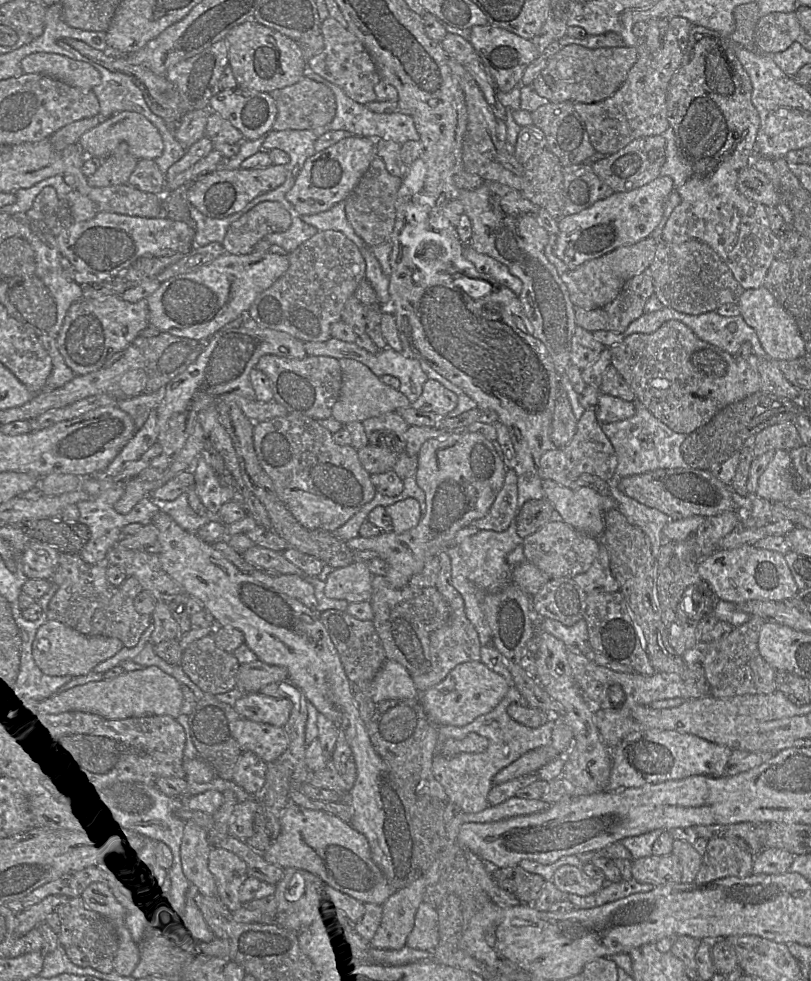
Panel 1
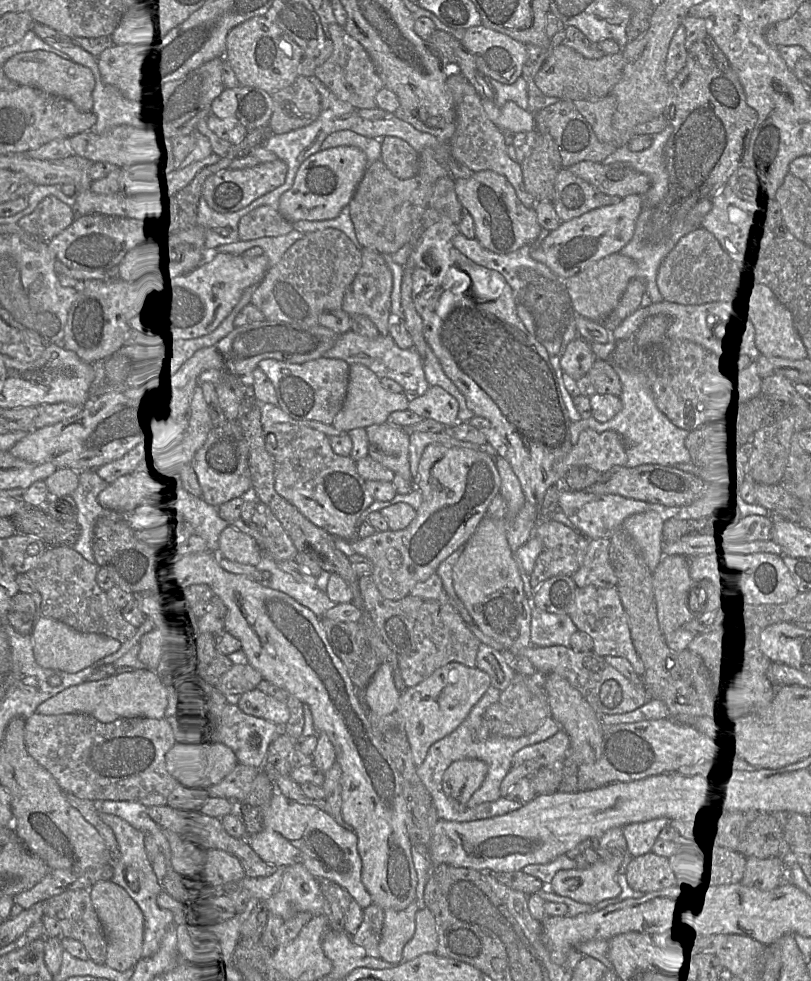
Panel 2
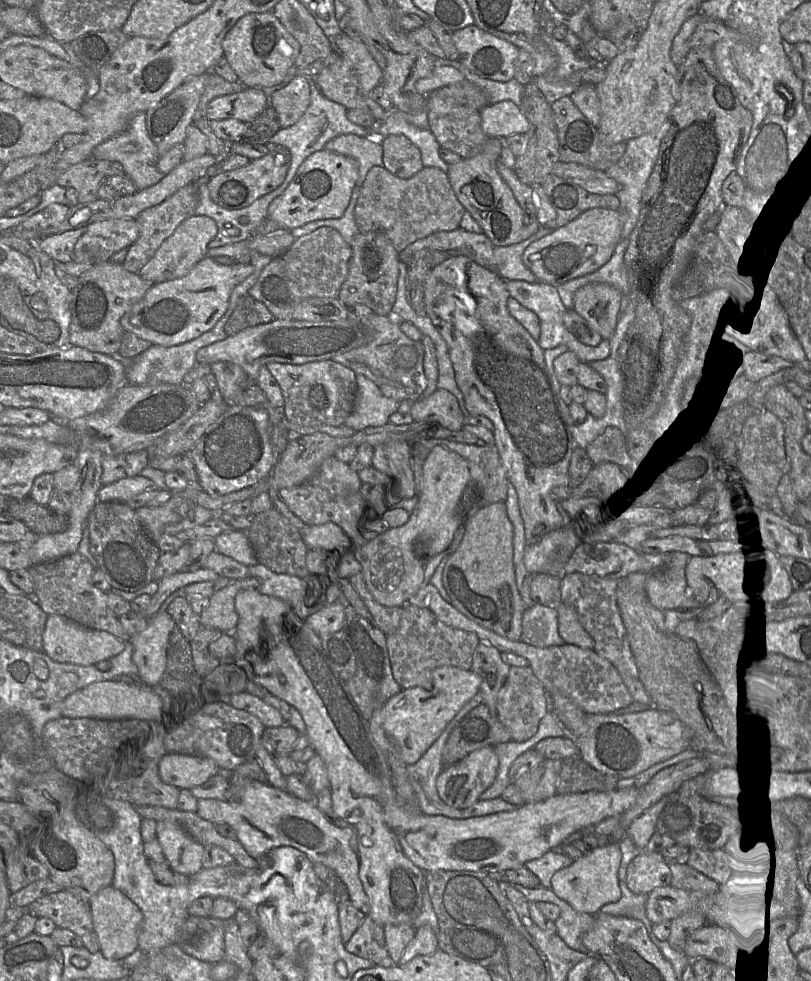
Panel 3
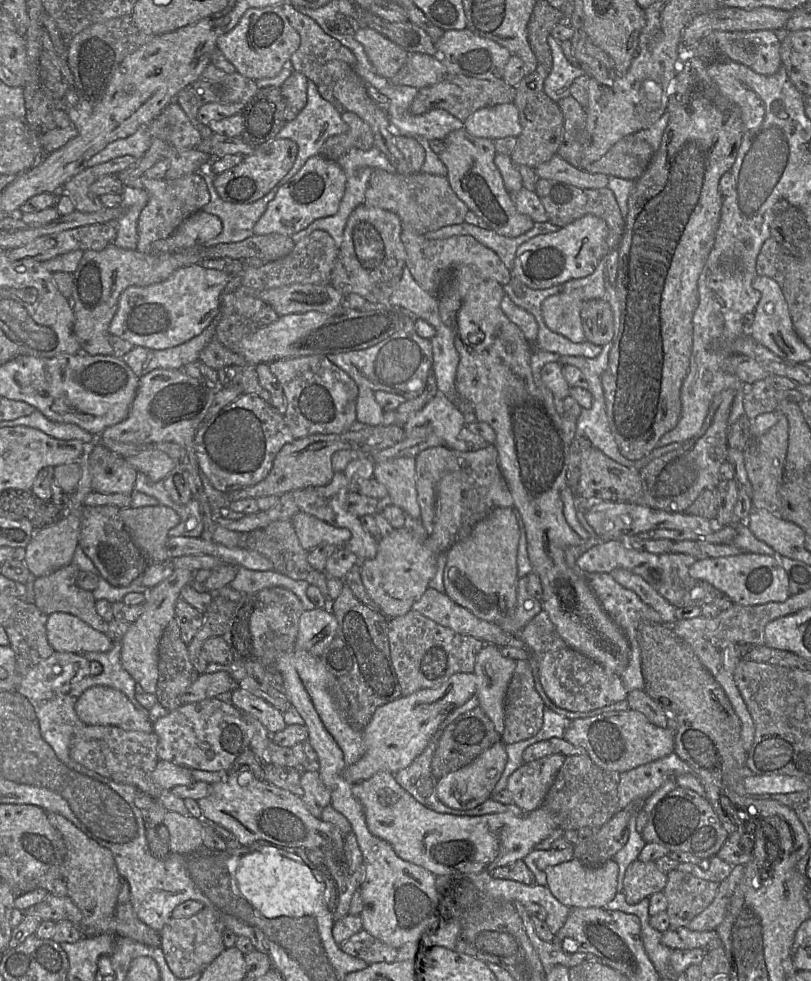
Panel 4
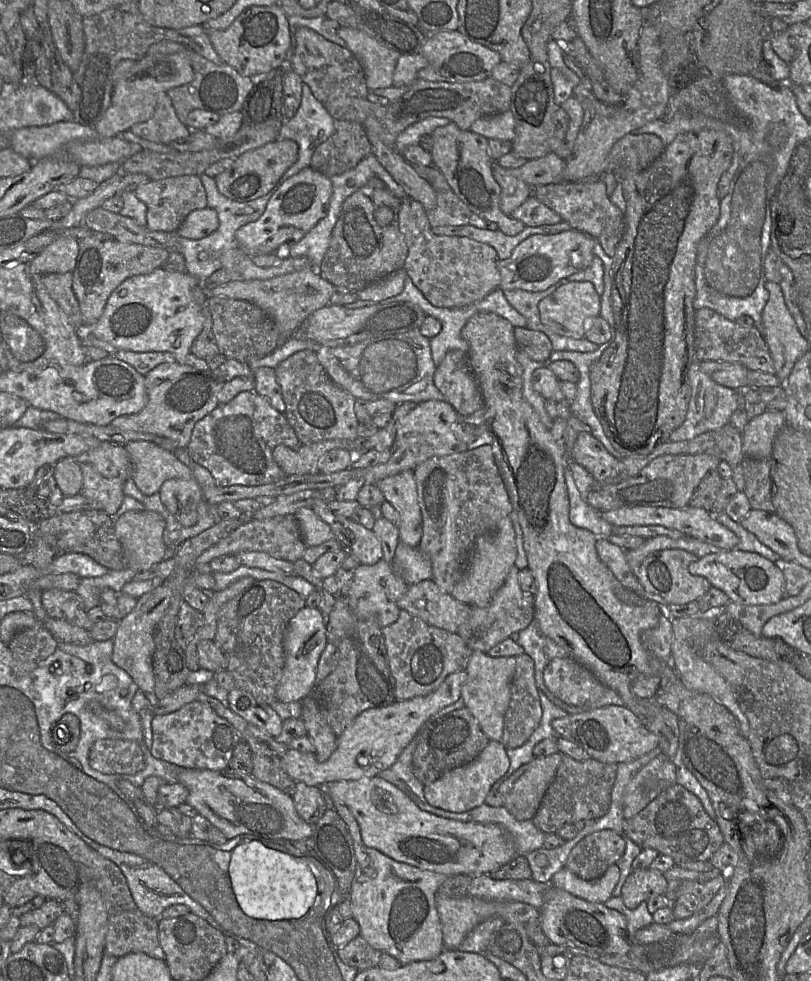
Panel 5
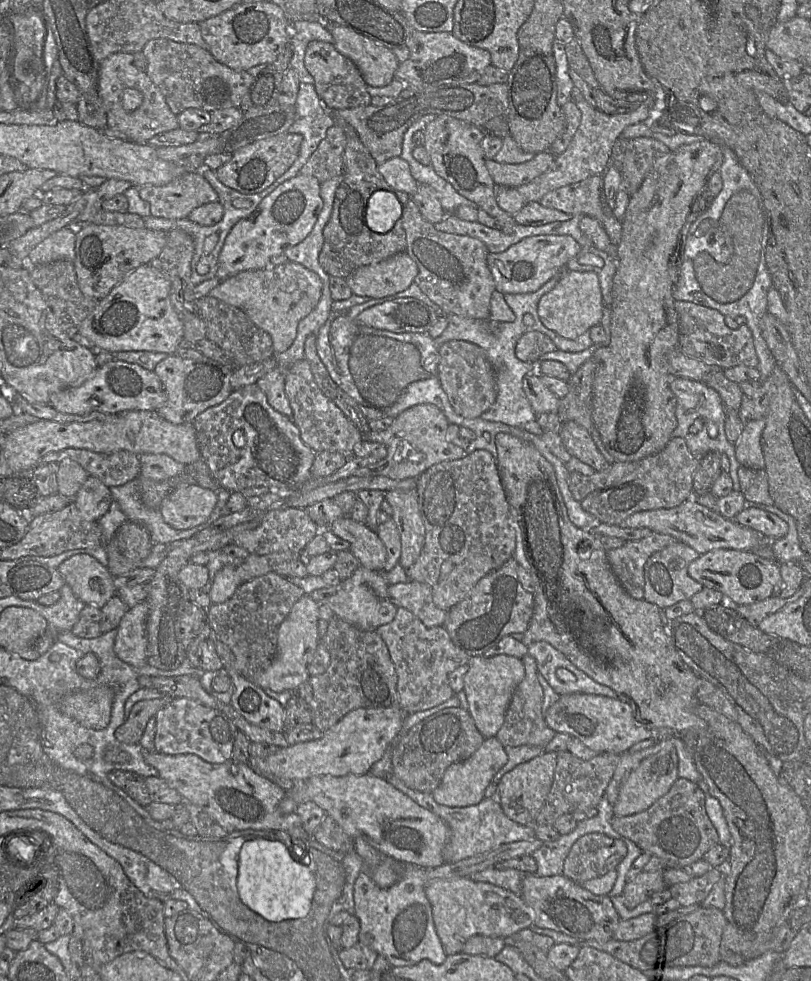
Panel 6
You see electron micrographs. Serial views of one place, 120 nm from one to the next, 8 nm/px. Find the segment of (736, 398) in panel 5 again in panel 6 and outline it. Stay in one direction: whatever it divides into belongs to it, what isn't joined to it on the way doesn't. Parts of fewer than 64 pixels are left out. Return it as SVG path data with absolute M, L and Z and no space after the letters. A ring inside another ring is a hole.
M674 377L670 382L670 389L676 397L675 416L677 419L677 426L672 432L672 438L683 438L690 453L695 457L702 457L709 452L726 454L730 462L728 474L732 479L733 490L740 491L738 479L740 464L735 456L735 445L729 442L725 434L727 409L724 406L721 395L703 381L683 377ZM698 418L702 419L703 426L697 433L691 433L690 426Z

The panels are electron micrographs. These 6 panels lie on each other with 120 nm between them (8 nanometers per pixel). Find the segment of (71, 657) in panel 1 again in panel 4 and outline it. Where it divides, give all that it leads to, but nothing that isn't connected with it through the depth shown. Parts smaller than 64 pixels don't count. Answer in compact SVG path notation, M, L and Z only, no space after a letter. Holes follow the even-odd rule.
M55 612L48 615L47 639L54 651L83 654L106 652L113 641L81 619L67 613Z

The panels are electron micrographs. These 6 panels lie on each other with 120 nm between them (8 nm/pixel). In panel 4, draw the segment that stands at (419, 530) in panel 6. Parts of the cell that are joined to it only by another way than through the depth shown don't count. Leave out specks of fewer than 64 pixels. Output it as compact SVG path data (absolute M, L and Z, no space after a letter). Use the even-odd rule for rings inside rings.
M407 456L375 463L374 478L388 489L392 504L412 518L421 519L416 490L416 459Z

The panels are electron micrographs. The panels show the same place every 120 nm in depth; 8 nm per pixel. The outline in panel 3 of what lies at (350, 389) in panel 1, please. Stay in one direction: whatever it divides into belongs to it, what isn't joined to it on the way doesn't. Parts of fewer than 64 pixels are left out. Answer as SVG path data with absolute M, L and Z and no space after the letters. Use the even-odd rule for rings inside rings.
M356 374L356 386L354 406L344 425L357 432L388 423L389 416L399 409L400 403L384 396L373 381L361 374Z

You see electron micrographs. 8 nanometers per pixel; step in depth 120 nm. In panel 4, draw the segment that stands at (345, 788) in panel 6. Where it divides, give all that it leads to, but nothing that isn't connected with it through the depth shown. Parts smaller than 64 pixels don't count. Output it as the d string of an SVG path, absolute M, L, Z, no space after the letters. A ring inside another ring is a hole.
M378 772L353 784L352 792L363 806L371 834L388 842L402 860L434 875L491 872L524 859L558 828L552 814L543 806L523 816L512 813L481 816L438 813L416 801L389 772Z

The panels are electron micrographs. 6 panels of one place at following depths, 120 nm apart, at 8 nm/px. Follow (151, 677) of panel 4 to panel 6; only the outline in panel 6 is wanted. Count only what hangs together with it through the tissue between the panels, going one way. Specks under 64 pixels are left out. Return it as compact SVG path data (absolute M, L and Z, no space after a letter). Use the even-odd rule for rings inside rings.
M143 601L130 608L117 627L114 652L119 659L140 668L146 662L146 617L148 603Z

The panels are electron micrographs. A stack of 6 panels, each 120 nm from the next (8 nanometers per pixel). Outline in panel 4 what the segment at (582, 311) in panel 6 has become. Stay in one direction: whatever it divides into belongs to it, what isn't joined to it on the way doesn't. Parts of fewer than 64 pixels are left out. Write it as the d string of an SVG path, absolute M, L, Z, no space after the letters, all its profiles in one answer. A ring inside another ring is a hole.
M560 292L542 302L542 313L547 326L576 343L585 342L581 319L584 300L578 293Z

